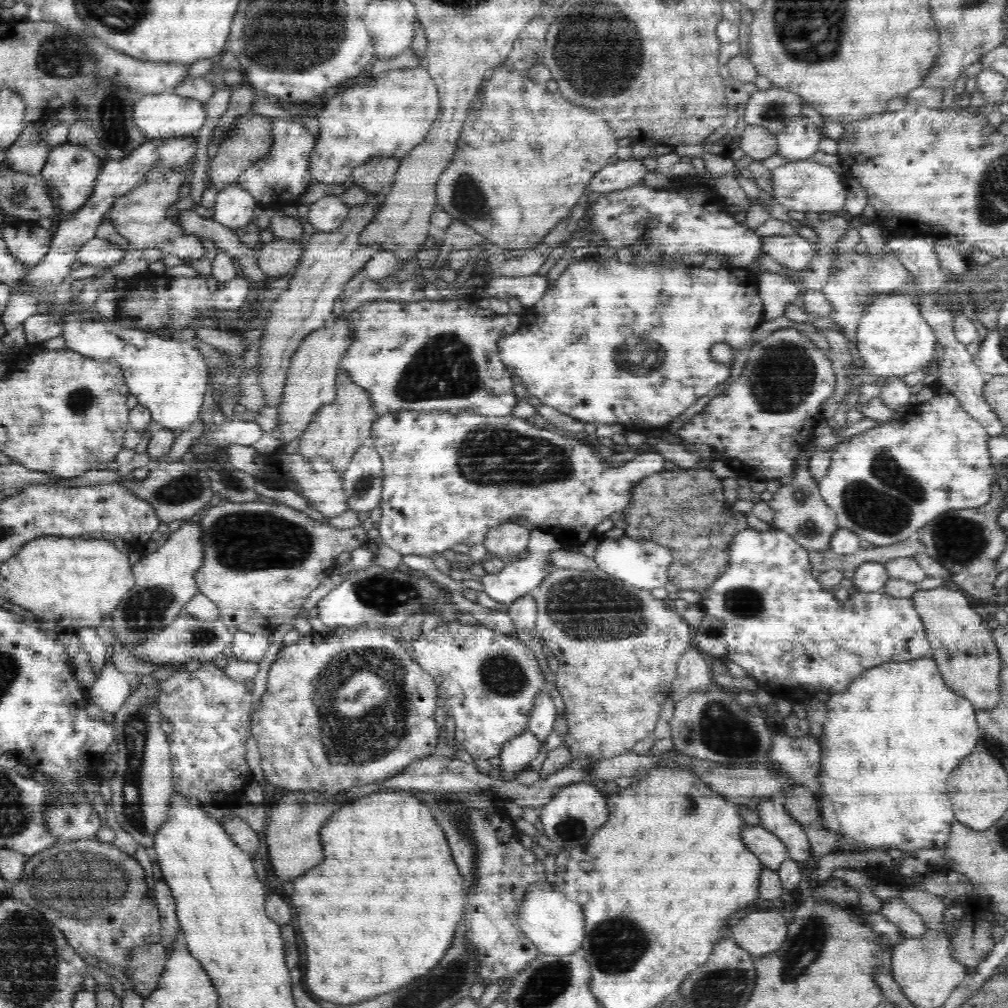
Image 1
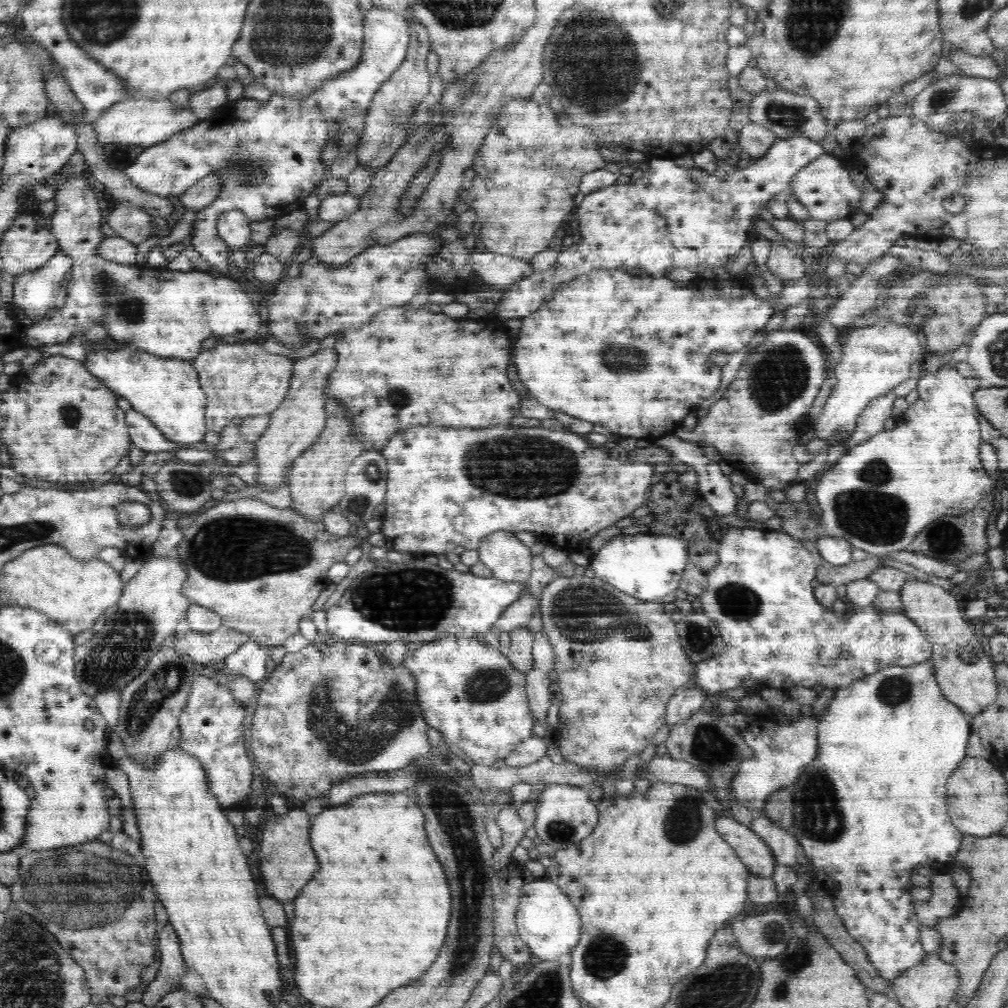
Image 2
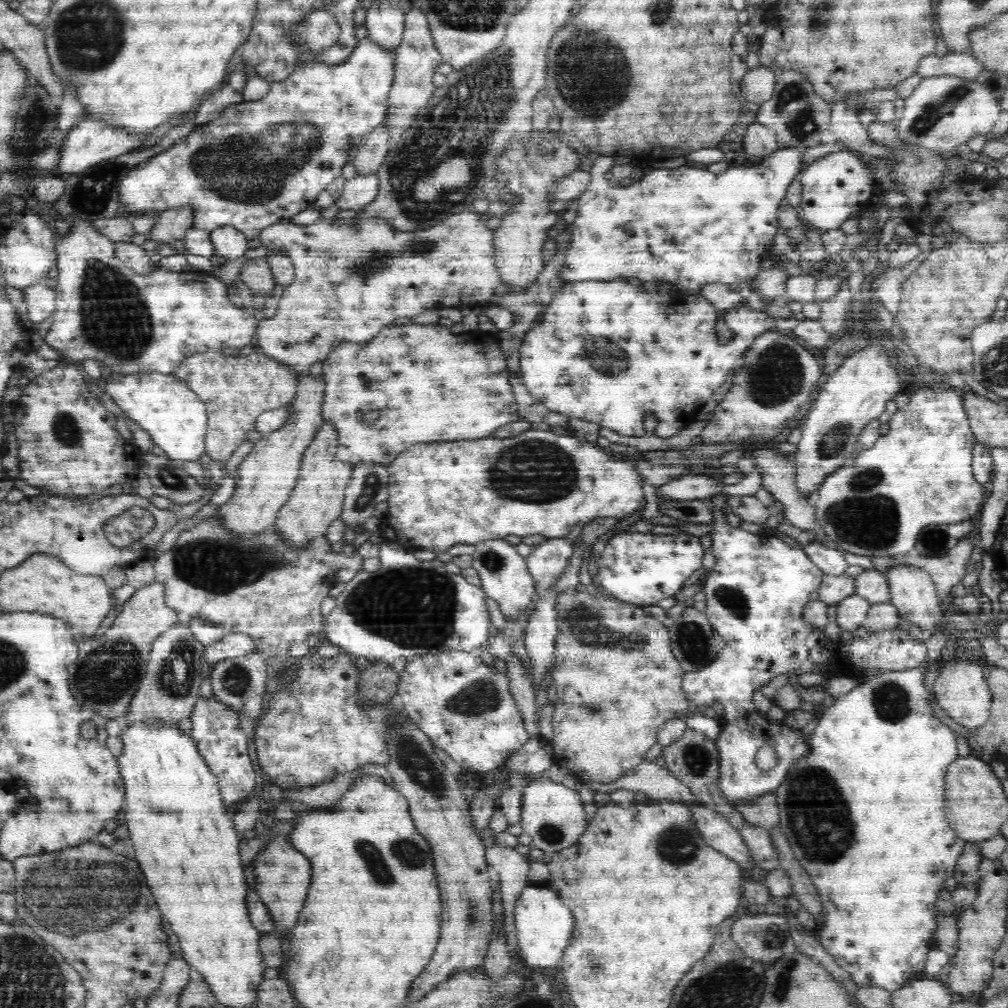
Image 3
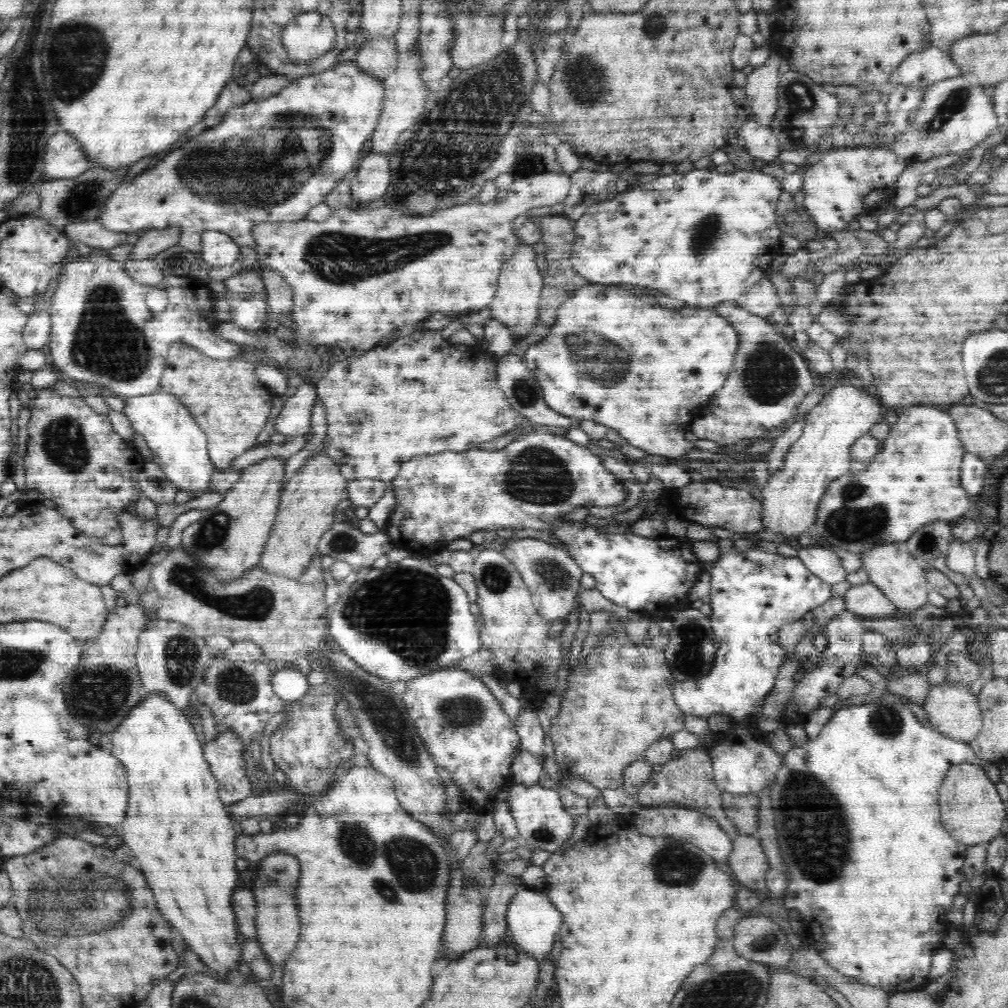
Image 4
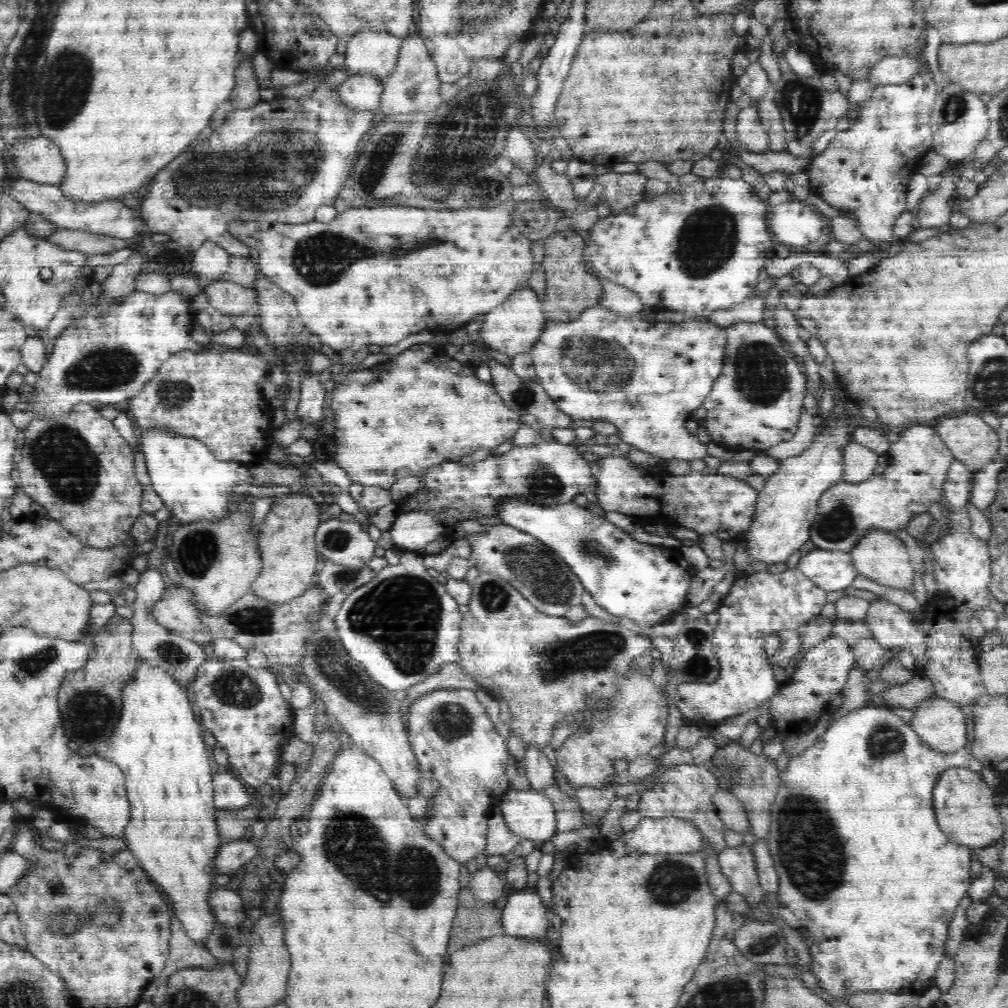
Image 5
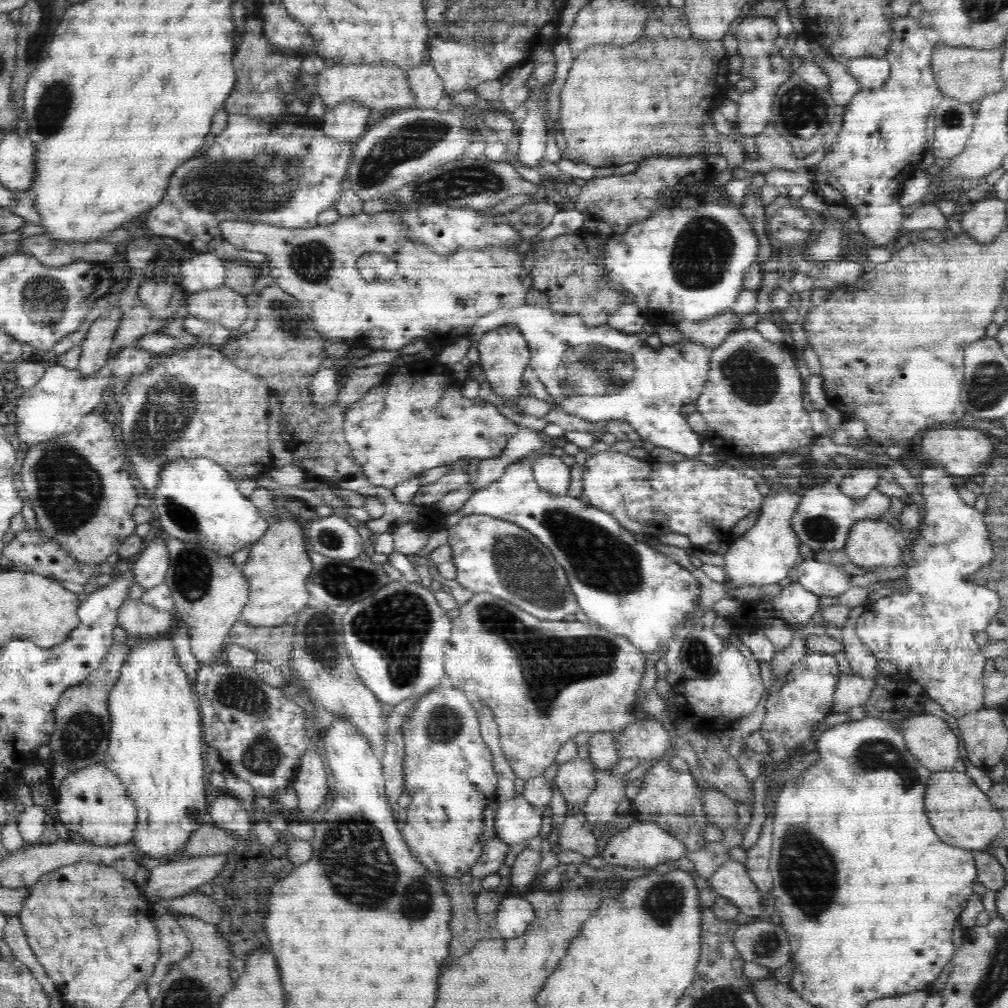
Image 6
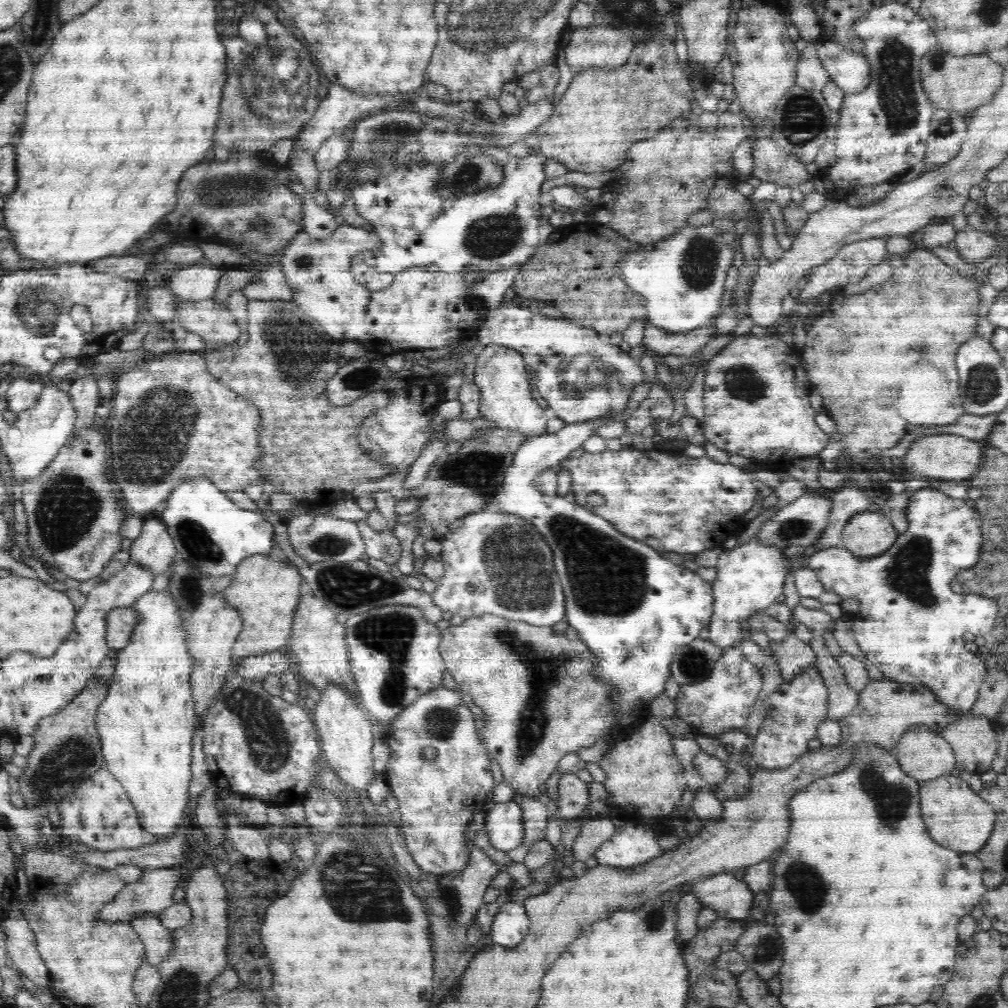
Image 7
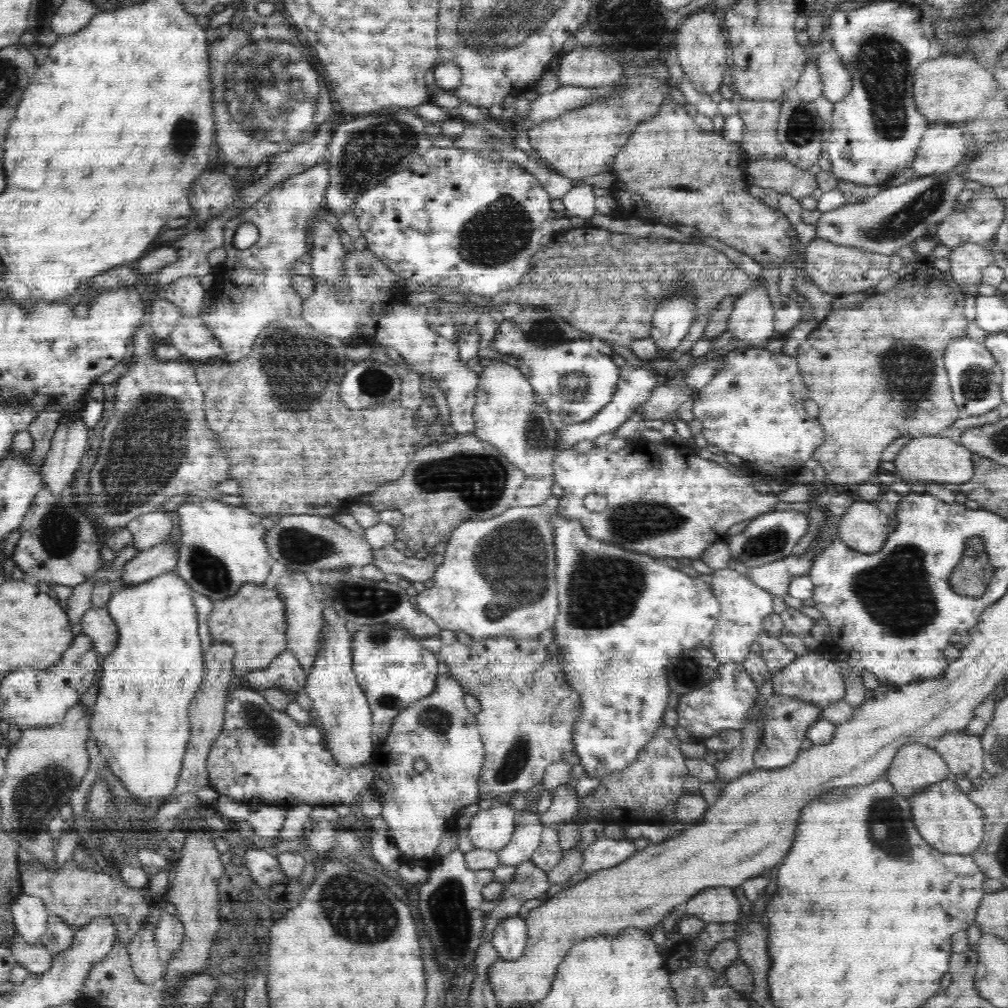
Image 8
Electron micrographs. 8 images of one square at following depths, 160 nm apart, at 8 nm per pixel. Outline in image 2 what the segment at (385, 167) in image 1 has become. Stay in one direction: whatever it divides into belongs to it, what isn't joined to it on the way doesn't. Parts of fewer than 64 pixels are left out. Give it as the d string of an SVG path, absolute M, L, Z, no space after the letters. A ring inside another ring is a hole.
M408 14L409 45L404 62L398 66L396 72L386 80L378 92L374 94L370 109L365 117L363 139L356 150L358 162L373 172L390 163L398 149L405 143L406 131L404 124L414 114L418 104L429 97L429 82L431 74L428 73L428 54L431 44L427 28L418 18Z

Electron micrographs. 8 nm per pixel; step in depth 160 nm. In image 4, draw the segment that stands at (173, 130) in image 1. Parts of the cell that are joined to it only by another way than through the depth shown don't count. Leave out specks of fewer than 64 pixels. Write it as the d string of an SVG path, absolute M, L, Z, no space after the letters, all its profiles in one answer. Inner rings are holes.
M62 130L46 141L44 159L44 180L73 178L94 166L77 140Z

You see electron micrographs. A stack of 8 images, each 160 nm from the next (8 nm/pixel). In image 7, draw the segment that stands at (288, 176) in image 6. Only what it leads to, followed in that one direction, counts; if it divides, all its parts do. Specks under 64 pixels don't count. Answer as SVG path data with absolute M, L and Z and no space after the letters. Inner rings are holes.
M228 150L229 159L222 163L212 158L204 163L198 164L196 168L190 168L184 172L184 180L178 184L178 206L174 214L162 218L164 224L160 231L168 232L175 237L194 242L214 243L228 245L239 249L240 245L247 246L253 251L269 256L280 255L280 252L293 242L298 233L303 231L303 206L302 196L294 194L289 185L290 179L285 167L278 166L274 162L259 153L251 151ZM262 219L265 224L254 227L256 222Z

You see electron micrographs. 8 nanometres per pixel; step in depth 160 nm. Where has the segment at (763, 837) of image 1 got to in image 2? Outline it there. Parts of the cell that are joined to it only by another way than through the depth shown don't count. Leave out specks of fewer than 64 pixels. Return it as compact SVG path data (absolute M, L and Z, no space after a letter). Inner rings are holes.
M723 814L715 818L715 827L716 832L735 850L738 858L748 867L751 875L771 878L777 862L770 847L755 832L752 832L749 826L736 821L731 815Z

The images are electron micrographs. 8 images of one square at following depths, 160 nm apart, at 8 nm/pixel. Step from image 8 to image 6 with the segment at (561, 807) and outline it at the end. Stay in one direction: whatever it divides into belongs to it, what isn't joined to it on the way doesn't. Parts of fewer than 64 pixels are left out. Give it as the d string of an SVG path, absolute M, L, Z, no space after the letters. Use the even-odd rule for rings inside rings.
M578 755L558 767L556 786L567 805L584 807L586 798L597 786L594 769L596 767L591 764L591 758L582 760Z

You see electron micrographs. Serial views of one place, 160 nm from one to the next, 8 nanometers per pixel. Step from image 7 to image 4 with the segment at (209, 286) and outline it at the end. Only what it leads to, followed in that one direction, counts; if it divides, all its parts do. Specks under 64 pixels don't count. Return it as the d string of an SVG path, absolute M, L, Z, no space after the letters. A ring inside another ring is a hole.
M207 231L203 233L197 256L205 267L229 267L241 258L241 248L225 233Z

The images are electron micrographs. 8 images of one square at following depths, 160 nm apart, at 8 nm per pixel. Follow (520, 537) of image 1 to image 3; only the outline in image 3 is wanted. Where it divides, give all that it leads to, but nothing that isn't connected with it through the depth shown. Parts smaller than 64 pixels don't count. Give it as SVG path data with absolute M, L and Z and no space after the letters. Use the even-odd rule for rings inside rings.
M503 538L475 544L472 555L471 567L478 571L485 595L500 606L506 621L518 620L518 616L522 616L532 602L535 592L534 581L526 568L524 557L516 551L514 545Z

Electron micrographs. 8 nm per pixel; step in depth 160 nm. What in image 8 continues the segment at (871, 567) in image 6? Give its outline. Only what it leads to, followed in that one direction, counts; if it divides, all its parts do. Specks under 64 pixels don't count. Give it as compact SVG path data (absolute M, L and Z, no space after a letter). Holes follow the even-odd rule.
M854 501L837 523L839 539L864 554L878 552L890 534L886 513L868 501Z

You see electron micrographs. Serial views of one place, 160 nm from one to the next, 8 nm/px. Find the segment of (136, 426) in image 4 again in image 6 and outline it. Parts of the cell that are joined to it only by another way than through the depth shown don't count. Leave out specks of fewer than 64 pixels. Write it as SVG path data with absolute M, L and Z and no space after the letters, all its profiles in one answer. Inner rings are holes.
M178 458L174 462L168 462L160 470L160 480L152 498L160 524L170 536L182 542L197 544L199 548L209 548L222 558L236 554L248 544L256 543L271 524L271 519L266 518L248 497L240 493L238 483L227 474L226 470L206 458Z

